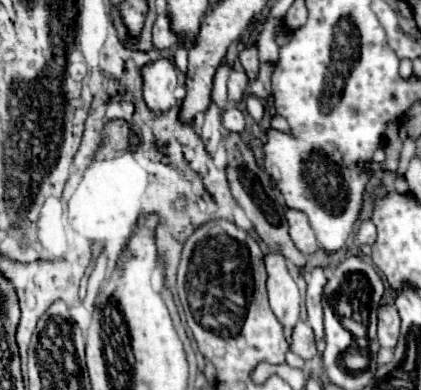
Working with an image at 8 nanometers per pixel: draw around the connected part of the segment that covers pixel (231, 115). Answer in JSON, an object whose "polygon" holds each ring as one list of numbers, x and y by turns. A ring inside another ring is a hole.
{"polygon":[[228,106,222,110,222,126,230,132,242,132,244,130,244,116,236,106]]}

